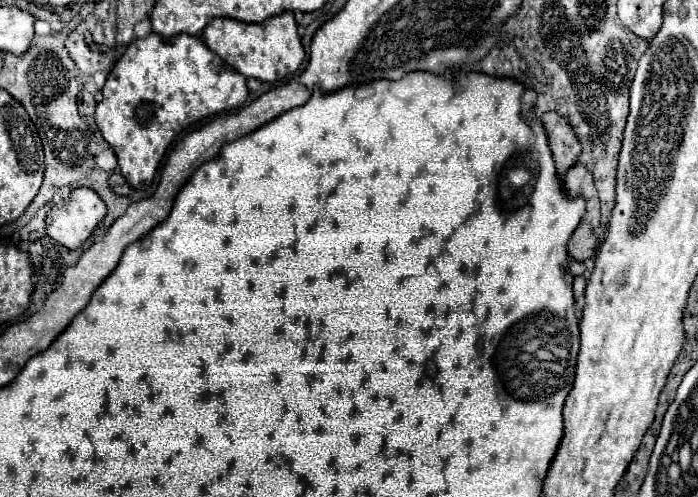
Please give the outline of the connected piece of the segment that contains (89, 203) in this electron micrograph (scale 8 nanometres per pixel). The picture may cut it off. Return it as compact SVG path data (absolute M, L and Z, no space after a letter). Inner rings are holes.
M75 188L67 200L57 202L47 214L47 234L69 250L79 248L105 218L105 204L97 192Z

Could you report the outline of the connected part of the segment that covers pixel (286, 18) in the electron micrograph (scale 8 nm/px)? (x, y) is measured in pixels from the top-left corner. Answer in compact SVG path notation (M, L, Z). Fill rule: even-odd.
M281 12L261 24L245 24L233 18L217 18L211 20L203 30L203 40L231 68L241 72L245 78L257 78L261 82L277 82L281 78L293 76L305 58L293 12Z

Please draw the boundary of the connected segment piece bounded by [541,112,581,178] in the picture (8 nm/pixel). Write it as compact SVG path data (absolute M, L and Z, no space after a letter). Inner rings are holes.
M547 112L541 116L541 124L549 138L549 148L553 152L557 176L561 178L577 160L581 154L581 146L565 118L561 118L557 112Z

